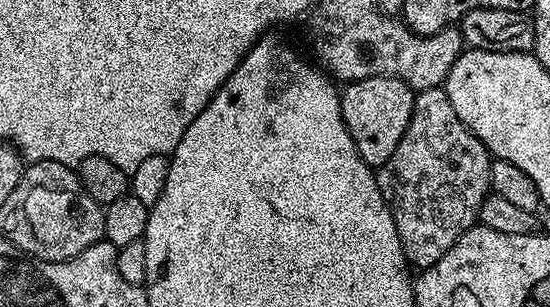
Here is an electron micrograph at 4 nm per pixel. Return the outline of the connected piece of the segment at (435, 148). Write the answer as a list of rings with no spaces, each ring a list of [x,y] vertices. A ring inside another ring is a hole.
[[[434,86],[428,90],[420,90],[416,93],[415,103],[413,104],[413,116],[409,120],[409,128],[405,128],[405,136],[401,136],[401,140],[397,144],[397,152],[393,152],[393,156],[389,156],[389,160],[385,160],[385,164],[378,167],[375,176],[381,196],[385,196],[389,212],[397,224],[397,232],[401,236],[403,254],[407,257],[408,263],[412,267],[426,268],[437,264],[437,260],[441,260],[441,256],[445,256],[445,252],[449,252],[449,248],[453,248],[453,244],[457,244],[457,240],[462,234],[476,225],[481,204],[487,199],[491,188],[492,161],[493,155],[485,148],[485,144],[481,144],[481,140],[477,140],[477,136],[473,136],[473,132],[469,132],[469,128],[465,128],[465,124],[457,116],[457,112],[453,112],[453,104],[449,104],[449,96],[443,86]]]

